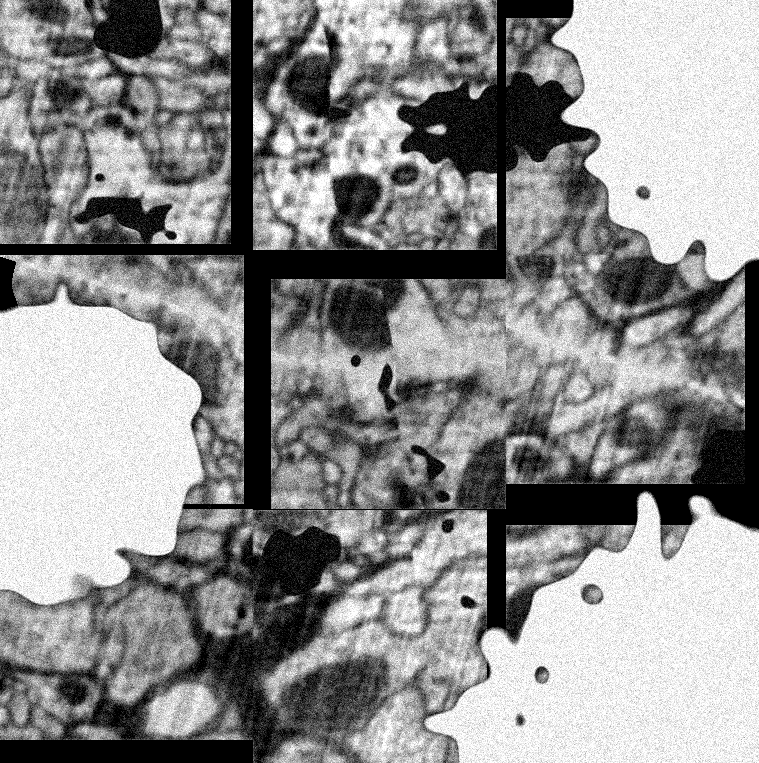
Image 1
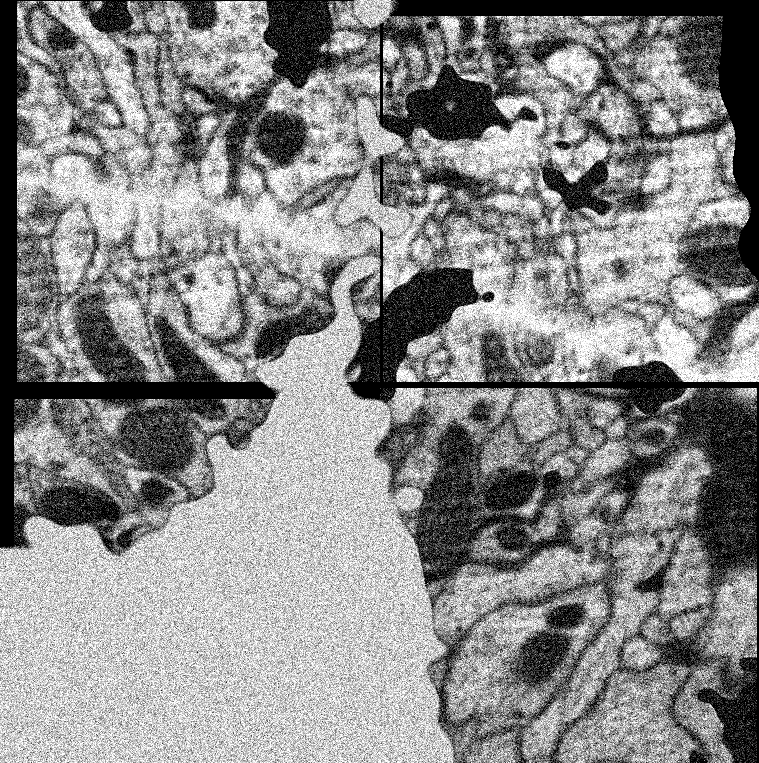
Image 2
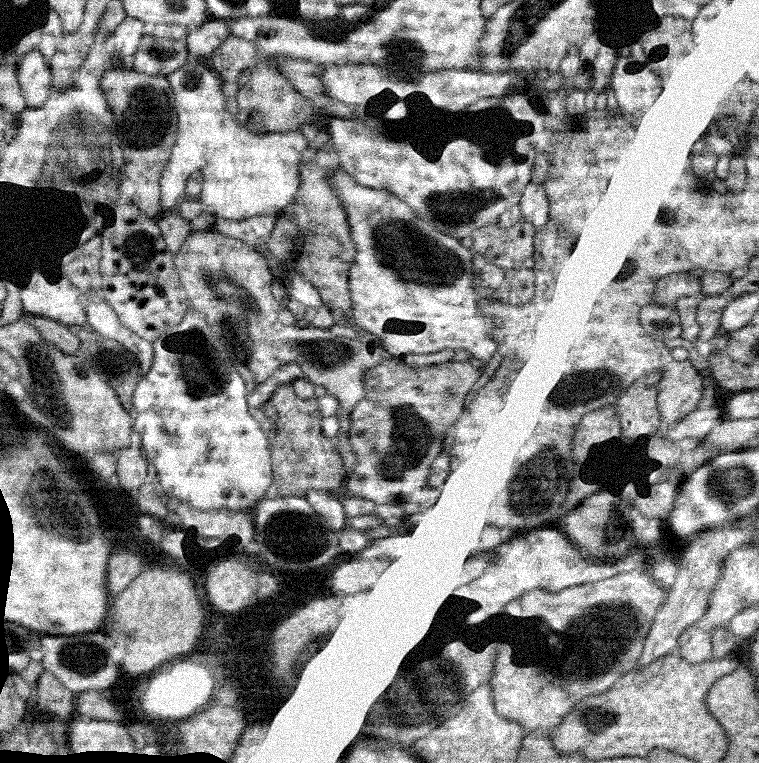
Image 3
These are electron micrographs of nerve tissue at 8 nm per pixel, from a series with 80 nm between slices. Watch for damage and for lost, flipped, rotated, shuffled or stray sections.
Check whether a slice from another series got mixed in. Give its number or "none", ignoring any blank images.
none

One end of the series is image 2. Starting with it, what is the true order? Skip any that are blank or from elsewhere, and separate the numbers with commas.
2, 1, 3

